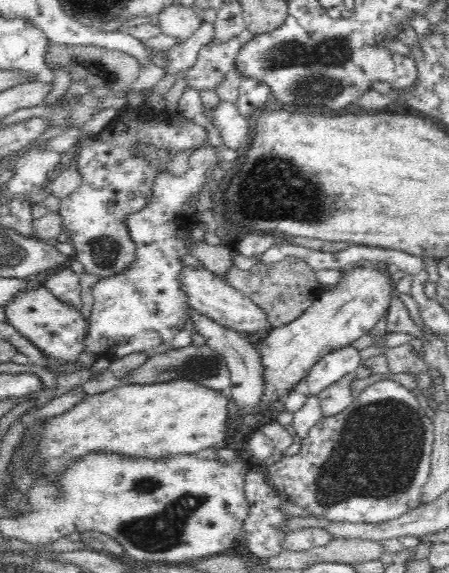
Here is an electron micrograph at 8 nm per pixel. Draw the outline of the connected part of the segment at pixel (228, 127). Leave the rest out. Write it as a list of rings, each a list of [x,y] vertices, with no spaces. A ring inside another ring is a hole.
[[[220,101],[213,109],[206,109],[203,105],[202,108],[230,149],[240,149],[252,141],[252,121],[239,112],[236,104]]]

